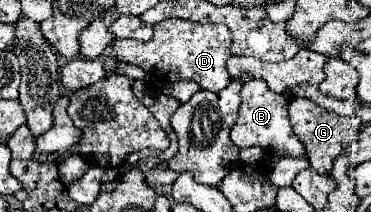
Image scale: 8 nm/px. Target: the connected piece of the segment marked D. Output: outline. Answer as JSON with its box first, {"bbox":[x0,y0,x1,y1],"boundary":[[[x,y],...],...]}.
{"bbox":[113,20,233,92],"boundary":[[[165,20],[153,26],[155,34],[149,42],[137,40],[115,40],[113,56],[127,64],[135,64],[143,68],[149,76],[157,78],[161,84],[173,84],[181,80],[193,80],[203,90],[219,92],[227,88],[231,76],[227,72],[229,44],[233,42],[229,36],[229,28],[225,24],[197,24],[189,20]]]}

